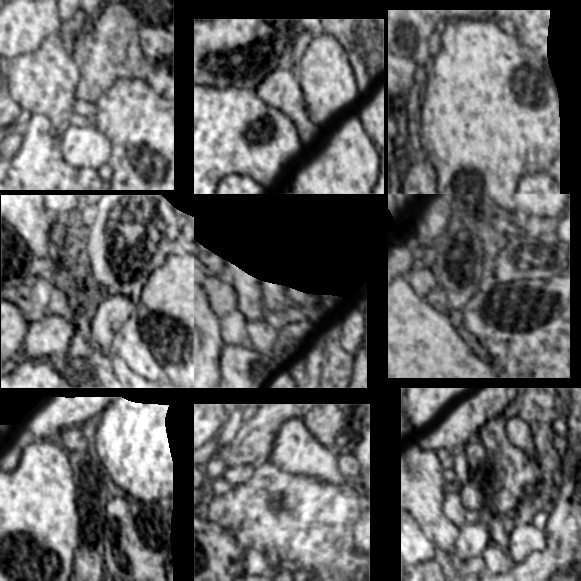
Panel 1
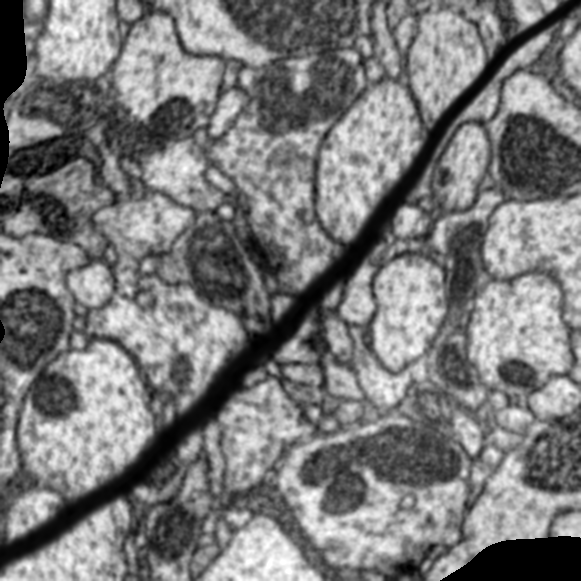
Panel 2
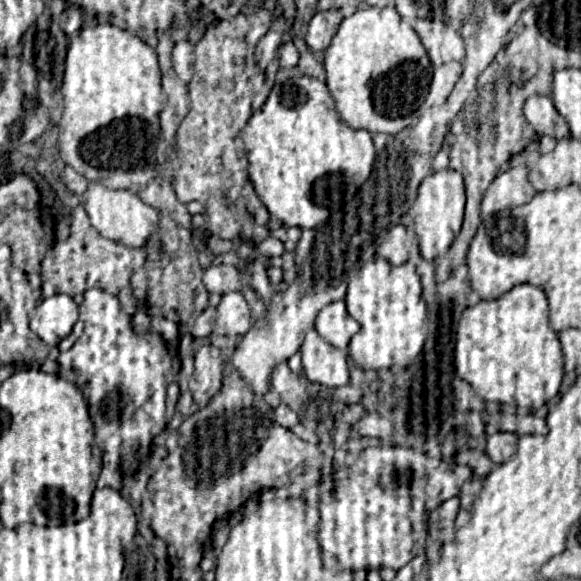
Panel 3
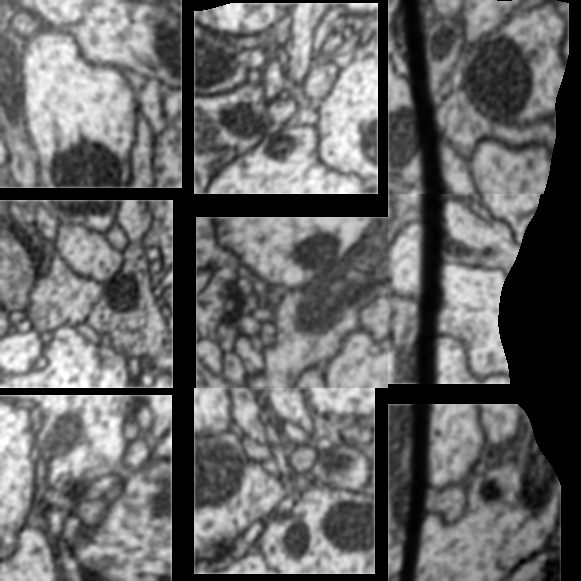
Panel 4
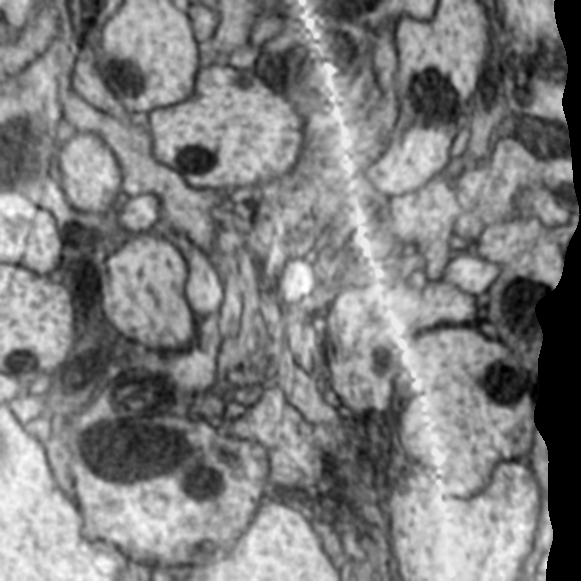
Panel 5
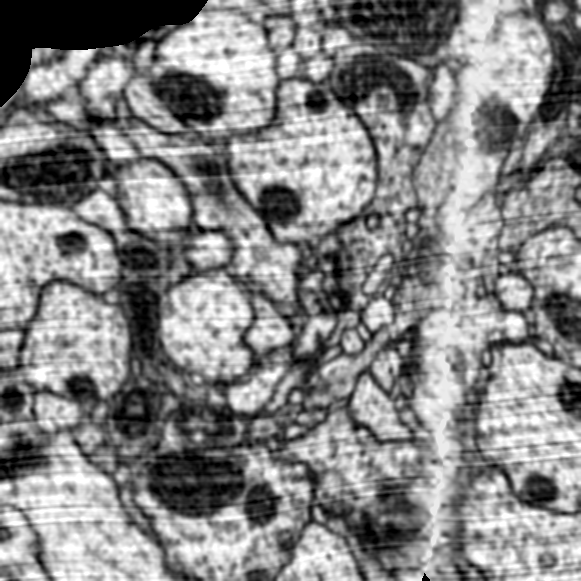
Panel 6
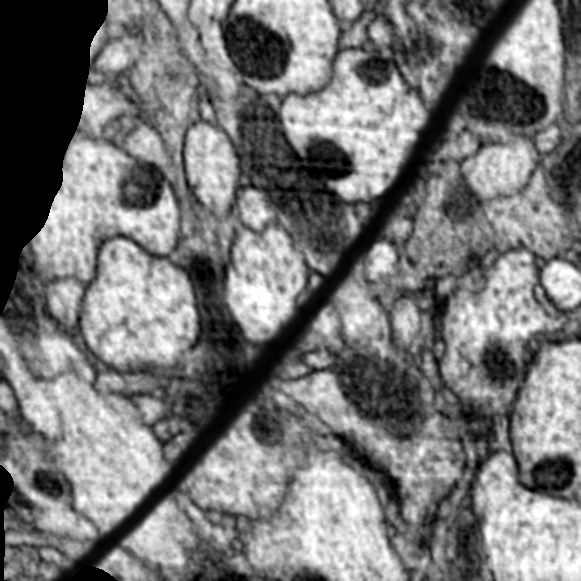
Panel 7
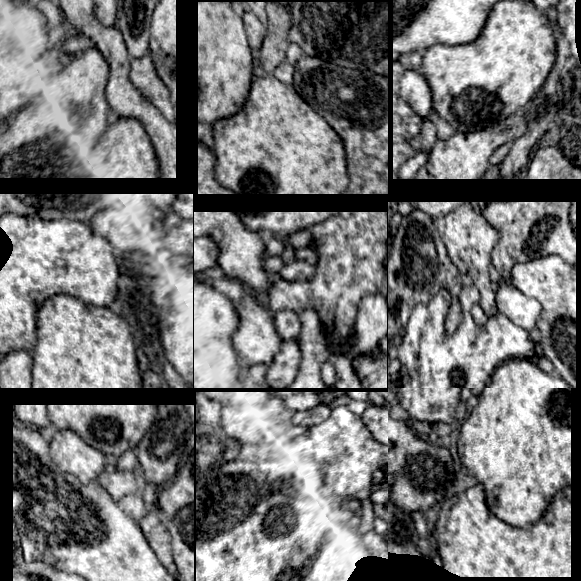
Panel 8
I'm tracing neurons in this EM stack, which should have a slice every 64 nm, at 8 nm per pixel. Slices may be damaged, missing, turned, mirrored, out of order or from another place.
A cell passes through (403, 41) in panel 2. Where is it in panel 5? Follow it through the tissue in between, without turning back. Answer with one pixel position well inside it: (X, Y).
(205, 21)

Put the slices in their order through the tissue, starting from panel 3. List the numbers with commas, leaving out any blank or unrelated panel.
3, 7, 4, 1, 6, 5, 8, 2

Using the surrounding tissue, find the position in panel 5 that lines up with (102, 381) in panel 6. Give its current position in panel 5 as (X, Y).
(43, 354)

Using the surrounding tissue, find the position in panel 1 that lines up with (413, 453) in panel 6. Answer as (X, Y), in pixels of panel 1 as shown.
(354, 500)

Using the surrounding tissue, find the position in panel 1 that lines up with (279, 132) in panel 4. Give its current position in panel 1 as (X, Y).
(261, 353)

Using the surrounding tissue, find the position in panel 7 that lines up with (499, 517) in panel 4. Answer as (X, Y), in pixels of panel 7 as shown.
(65, 391)

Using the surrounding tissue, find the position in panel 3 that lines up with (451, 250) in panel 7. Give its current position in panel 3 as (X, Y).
(164, 296)

